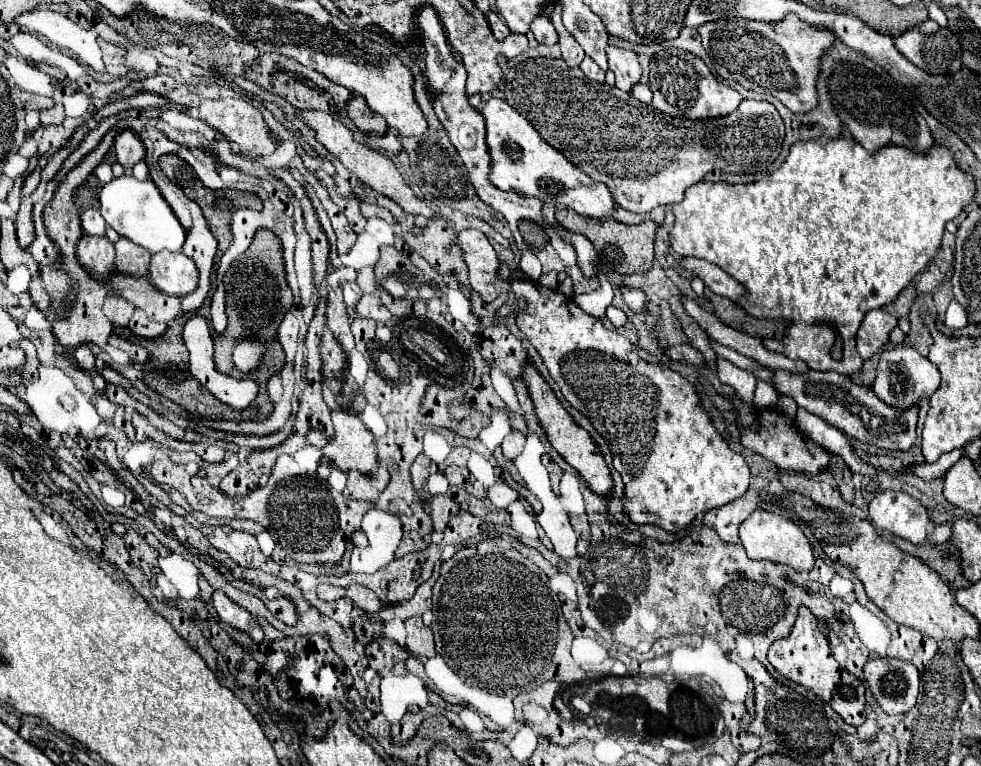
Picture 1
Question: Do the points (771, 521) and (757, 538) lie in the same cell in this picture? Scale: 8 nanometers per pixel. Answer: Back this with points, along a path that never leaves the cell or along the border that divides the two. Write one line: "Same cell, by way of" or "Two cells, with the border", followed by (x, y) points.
Same cell, by way of (765, 530)

